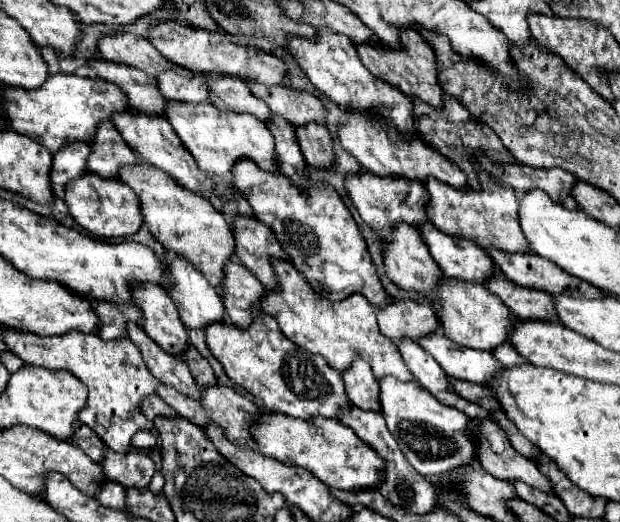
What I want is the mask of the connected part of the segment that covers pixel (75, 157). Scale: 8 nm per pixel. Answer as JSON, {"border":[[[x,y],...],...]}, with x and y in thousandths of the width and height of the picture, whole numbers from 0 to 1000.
{"border":[[[108,276],[108,284],[95,284],[95,291],[85,295],[85,318],[82,318],[82,349],[108,352],[118,341],[127,341],[140,330],[140,299],[144,280],[140,276]]]}

